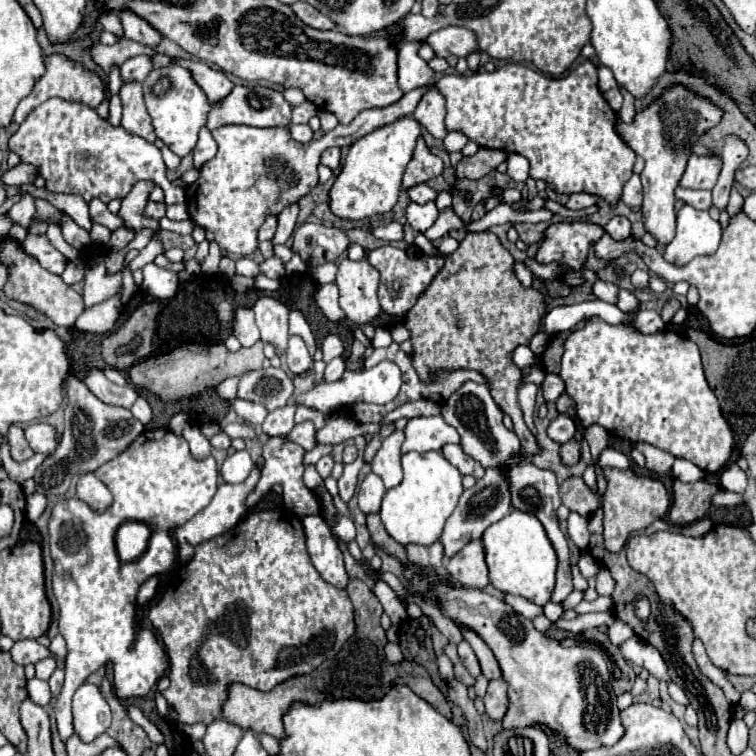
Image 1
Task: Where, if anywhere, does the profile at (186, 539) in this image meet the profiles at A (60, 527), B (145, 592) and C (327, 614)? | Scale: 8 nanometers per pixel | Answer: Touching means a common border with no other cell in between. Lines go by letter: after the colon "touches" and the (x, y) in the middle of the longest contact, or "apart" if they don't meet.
A: touches (189, 519)
B: apart
C: touches (206, 540)

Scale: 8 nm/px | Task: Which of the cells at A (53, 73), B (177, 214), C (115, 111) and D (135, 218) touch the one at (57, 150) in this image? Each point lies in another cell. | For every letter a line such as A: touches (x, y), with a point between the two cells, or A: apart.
A: touches (59, 98)
B: touches (176, 203)
C: touches (112, 124)
D: touches (139, 181)

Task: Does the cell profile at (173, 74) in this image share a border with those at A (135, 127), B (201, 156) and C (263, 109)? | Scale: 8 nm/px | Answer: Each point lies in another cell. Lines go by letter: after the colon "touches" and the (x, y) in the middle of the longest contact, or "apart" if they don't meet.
A: touches (147, 112)
B: touches (197, 137)
C: touches (207, 114)

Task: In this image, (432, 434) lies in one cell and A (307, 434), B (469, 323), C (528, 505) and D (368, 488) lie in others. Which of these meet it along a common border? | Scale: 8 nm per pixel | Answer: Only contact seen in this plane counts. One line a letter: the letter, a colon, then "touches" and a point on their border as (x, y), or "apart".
A: apart
B: apart
C: touches (451, 426)
D: apart

